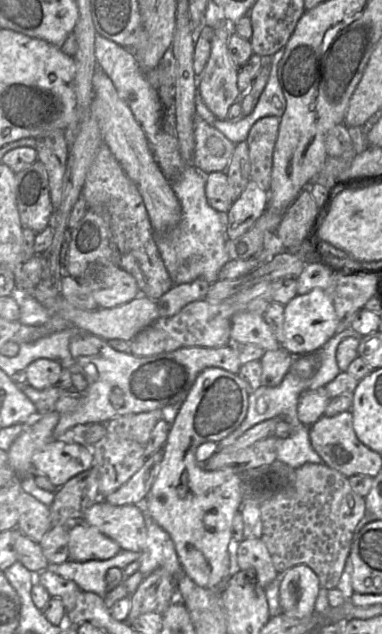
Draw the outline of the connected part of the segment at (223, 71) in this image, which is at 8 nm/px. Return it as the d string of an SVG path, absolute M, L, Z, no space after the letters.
M226 22L213 28L211 54L207 65L198 76L198 94L208 109L220 120L227 119L230 107L239 101L239 69L230 59L228 41L232 33L232 24Z

